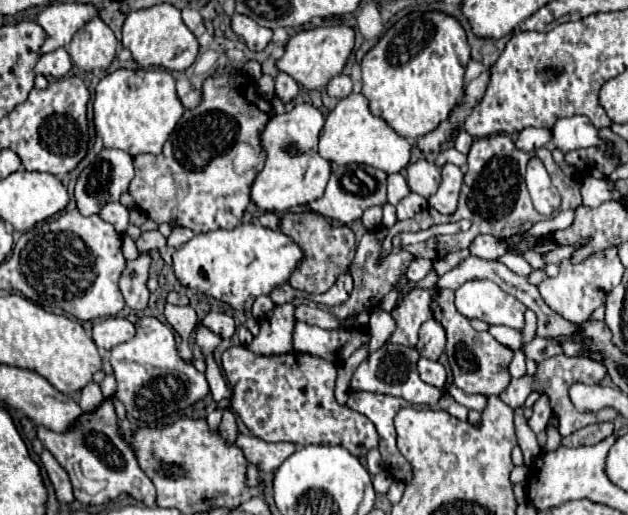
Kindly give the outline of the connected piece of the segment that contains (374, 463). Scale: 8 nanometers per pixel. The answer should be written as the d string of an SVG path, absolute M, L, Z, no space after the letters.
M377 448L367 454L367 470L369 470L371 476L375 476L375 474L379 474L383 470L383 466L381 466L381 454L379 454Z

